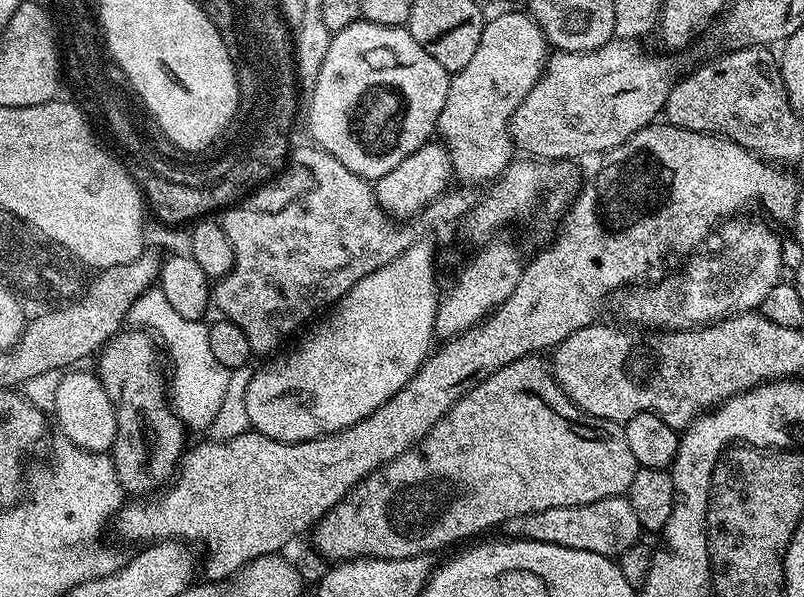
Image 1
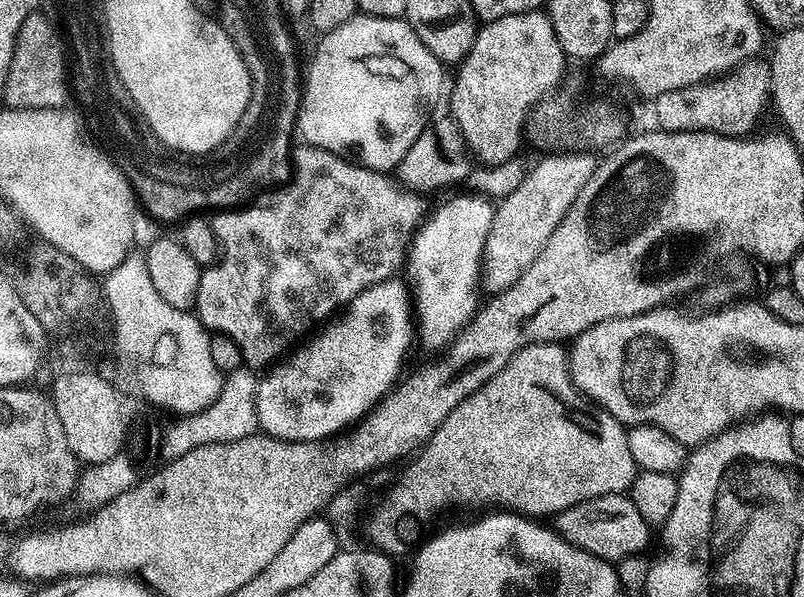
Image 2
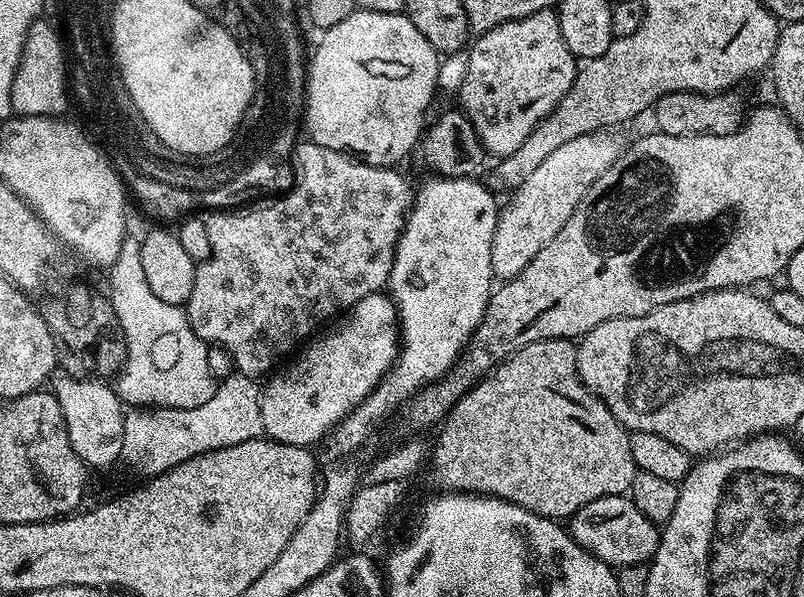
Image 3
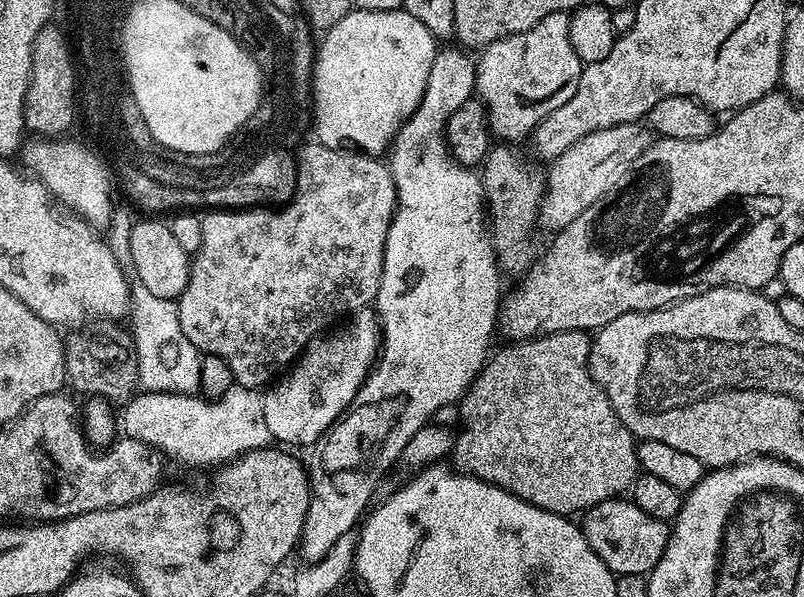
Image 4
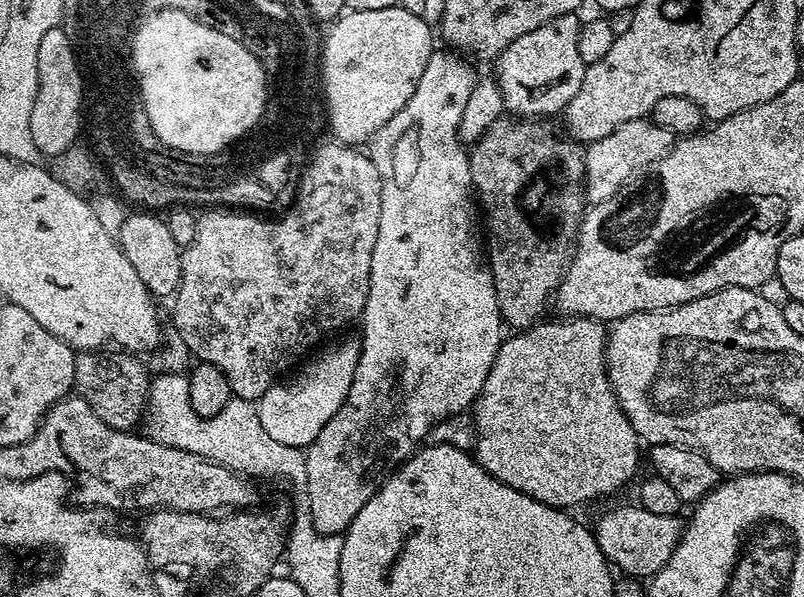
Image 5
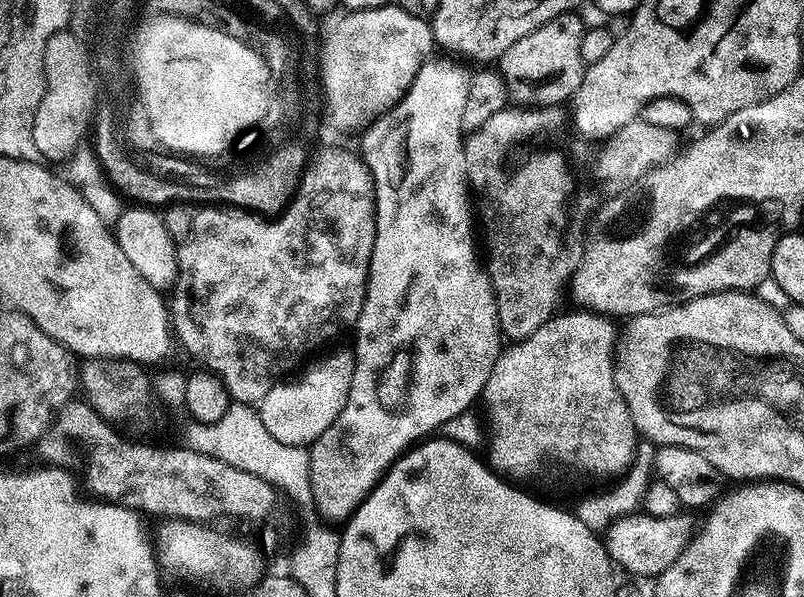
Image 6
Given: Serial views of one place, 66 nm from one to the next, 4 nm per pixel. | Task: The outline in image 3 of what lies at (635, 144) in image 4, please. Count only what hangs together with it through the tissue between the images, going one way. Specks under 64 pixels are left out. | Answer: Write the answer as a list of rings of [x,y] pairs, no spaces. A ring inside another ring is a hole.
[[[619,131],[591,132],[566,142],[566,146],[558,146],[558,150],[554,150],[554,154],[550,154],[550,158],[542,161],[530,173],[530,178],[526,178],[526,182],[522,182],[522,186],[518,186],[511,193],[512,201],[505,208],[503,205],[499,209],[494,238],[490,246],[492,275],[497,281],[515,280],[518,273],[526,270],[526,266],[534,258],[534,254],[538,254],[538,250],[542,250],[542,246],[546,246],[546,242],[550,242],[550,238],[554,238],[554,234],[558,234],[558,230],[562,230],[566,226],[570,214],[574,214],[576,207],[584,201],[584,196],[590,190],[590,186],[594,186],[596,179],[624,153],[626,140],[623,140],[616,132]]]

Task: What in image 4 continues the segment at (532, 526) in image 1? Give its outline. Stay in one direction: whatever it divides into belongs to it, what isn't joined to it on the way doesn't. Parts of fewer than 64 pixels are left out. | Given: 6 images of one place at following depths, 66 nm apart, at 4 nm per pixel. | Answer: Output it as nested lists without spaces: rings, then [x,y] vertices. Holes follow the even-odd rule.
[[[628,498],[603,500],[588,509],[582,516],[582,527],[586,542],[590,542],[590,550],[606,562],[606,566],[617,577],[622,575],[642,575],[647,577],[654,566],[658,566],[658,558],[666,550],[669,525],[658,518],[650,518]]]

